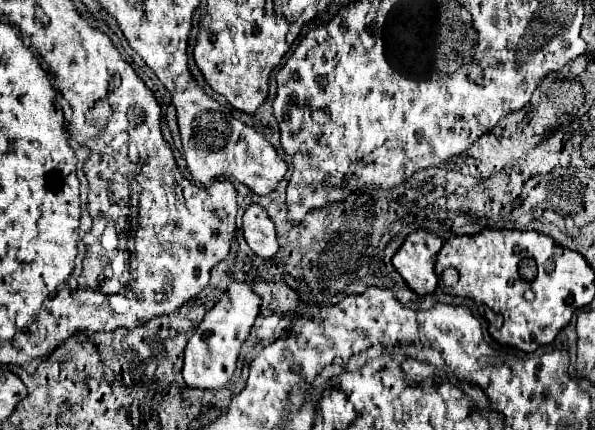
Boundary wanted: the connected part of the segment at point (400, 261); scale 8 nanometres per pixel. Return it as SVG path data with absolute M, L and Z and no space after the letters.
M418 229L404 239L402 247L392 257L396 271L418 295L432 293L438 285L438 275L434 273L434 257L442 245L444 241L436 233Z

